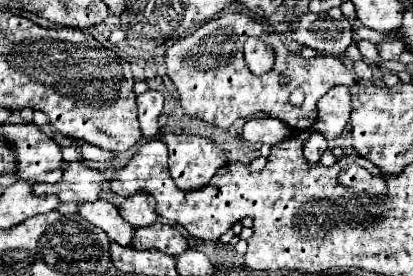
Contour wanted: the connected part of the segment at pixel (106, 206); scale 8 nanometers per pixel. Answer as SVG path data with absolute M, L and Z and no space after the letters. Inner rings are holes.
M95 201L95 203L81 203L77 207L77 213L89 221L91 225L103 229L109 237L109 241L115 241L119 245L129 245L133 237L133 227L119 217L117 207L107 201Z

